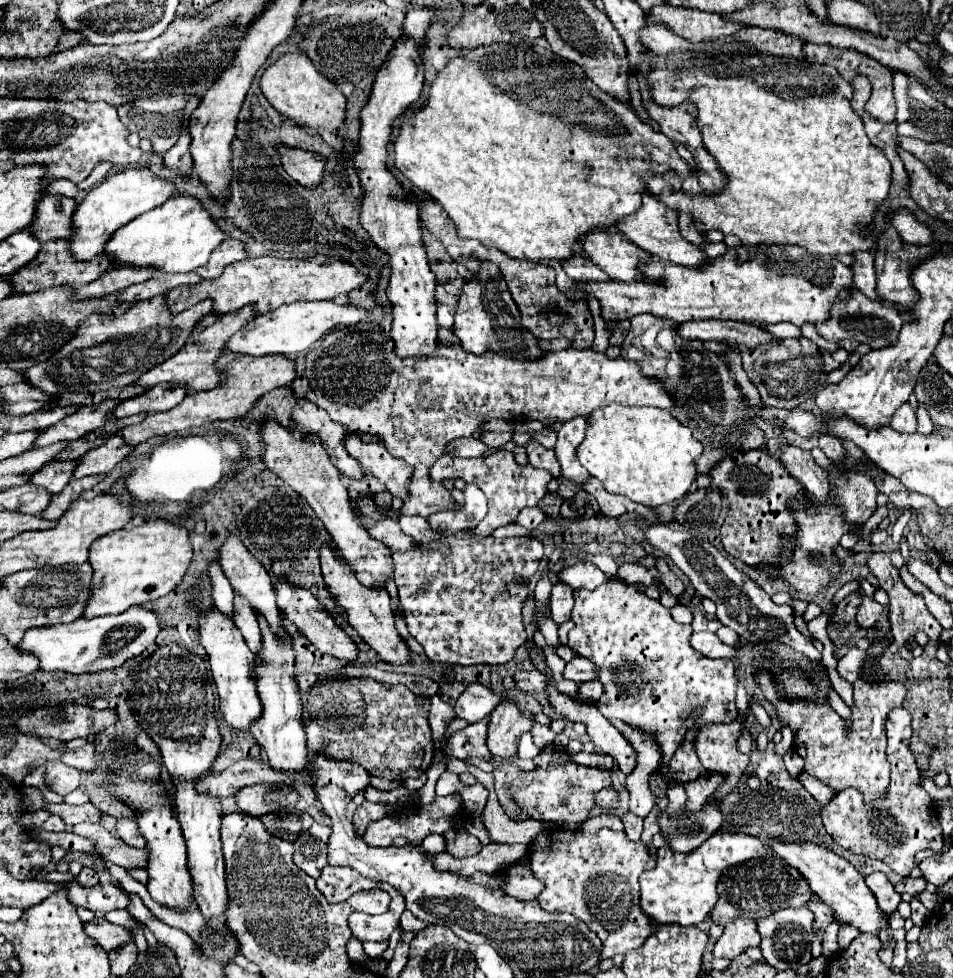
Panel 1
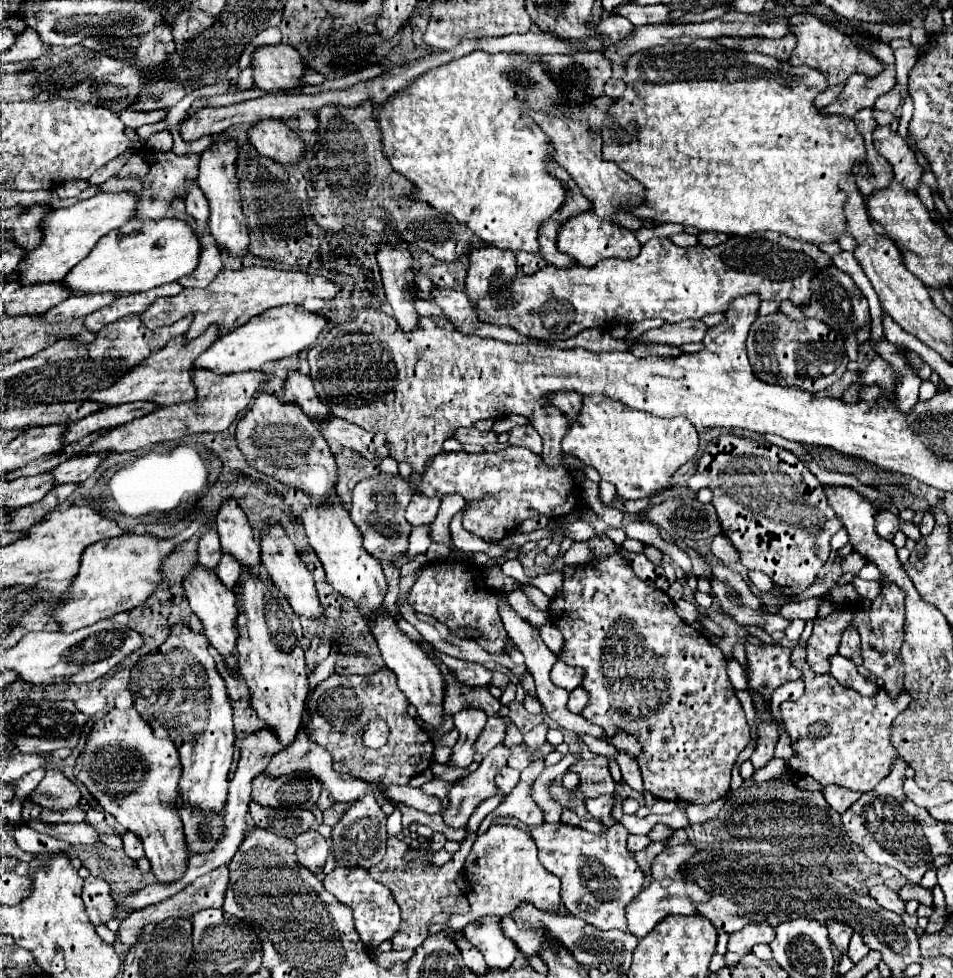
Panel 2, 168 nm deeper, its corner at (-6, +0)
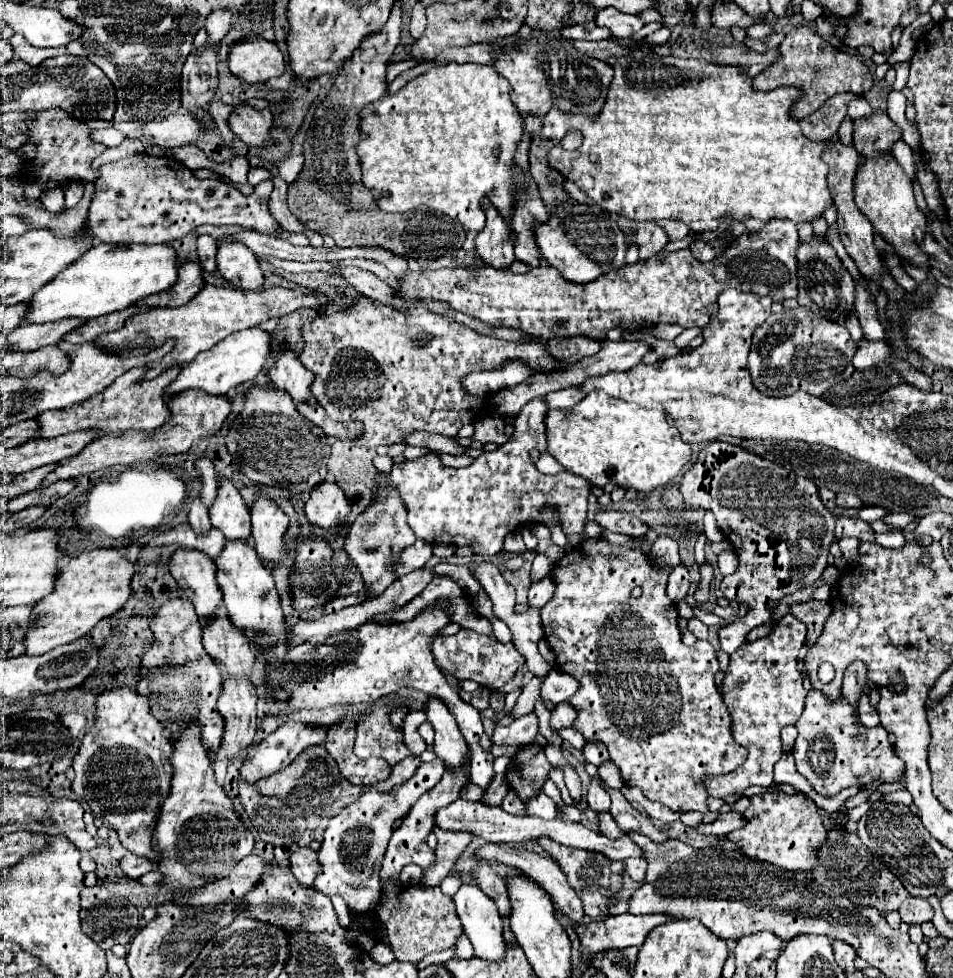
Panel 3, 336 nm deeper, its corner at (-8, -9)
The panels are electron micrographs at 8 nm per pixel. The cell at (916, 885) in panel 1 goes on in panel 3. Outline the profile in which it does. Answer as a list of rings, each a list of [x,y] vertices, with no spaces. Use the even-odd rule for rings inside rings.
[[[907,897],[903,901],[903,905],[899,907],[899,915],[909,925],[913,925],[913,923],[925,923],[925,921],[933,919],[933,907],[929,905],[927,899]]]

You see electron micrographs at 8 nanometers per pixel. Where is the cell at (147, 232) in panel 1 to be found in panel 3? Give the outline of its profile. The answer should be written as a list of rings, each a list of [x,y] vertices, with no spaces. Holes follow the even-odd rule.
[[[97,243],[79,261],[59,273],[31,299],[29,323],[57,321],[65,317],[95,319],[135,305],[137,301],[169,289],[177,281],[177,251],[171,245],[111,245]]]

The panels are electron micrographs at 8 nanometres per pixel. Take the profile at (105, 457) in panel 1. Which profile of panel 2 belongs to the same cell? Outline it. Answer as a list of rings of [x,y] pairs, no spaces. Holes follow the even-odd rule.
[[[107,454],[85,456],[85,458],[73,456],[73,458],[61,462],[59,466],[55,466],[55,468],[51,470],[53,482],[55,482],[55,484],[63,484],[63,482],[79,484],[79,482],[85,482],[85,480],[95,472],[95,468],[103,462],[105,456],[107,456]]]

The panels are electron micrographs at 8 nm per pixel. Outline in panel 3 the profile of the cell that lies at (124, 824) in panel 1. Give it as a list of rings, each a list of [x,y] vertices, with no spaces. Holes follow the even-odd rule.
[[[127,853],[121,859],[121,869],[129,879],[139,879],[141,875],[145,875],[153,869],[153,861],[149,861],[147,857],[137,857],[133,853]]]

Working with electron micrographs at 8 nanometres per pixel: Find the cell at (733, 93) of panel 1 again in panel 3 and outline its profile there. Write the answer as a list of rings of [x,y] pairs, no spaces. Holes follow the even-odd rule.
[[[653,51],[645,53],[633,53],[629,57],[617,59],[615,65],[615,77],[611,81],[609,93],[607,93],[607,101],[605,107],[601,109],[601,115],[597,119],[589,119],[585,115],[569,115],[569,113],[561,113],[557,107],[553,107],[545,119],[543,119],[543,137],[551,139],[555,143],[555,147],[549,151],[549,165],[557,171],[561,171],[567,179],[573,179],[597,205],[601,205],[603,209],[623,215],[631,221],[661,221],[661,219],[671,219],[671,221],[683,221],[693,233],[705,233],[705,231],[715,231],[719,229],[723,223],[743,223],[747,227],[749,233],[757,233],[759,229],[763,229],[769,221],[773,219],[789,219],[795,225],[799,223],[815,223],[817,219],[823,217],[823,211],[831,205],[835,205],[829,187],[827,187],[827,165],[823,163],[821,155],[827,147],[835,145],[839,139],[827,139],[827,141],[811,141],[805,139],[805,135],[801,133],[799,121],[795,121],[791,117],[791,105],[795,105],[795,101],[799,101],[805,93],[801,93],[801,89],[797,87],[777,87],[771,91],[759,91],[753,89],[753,79],[743,73],[739,67],[733,65],[713,65],[701,59],[681,59],[681,57],[659,57]],[[569,129],[579,129],[583,133],[583,145],[569,153],[565,149],[559,147],[559,141],[567,135]],[[589,155],[597,155],[599,159],[593,163],[589,159]]]

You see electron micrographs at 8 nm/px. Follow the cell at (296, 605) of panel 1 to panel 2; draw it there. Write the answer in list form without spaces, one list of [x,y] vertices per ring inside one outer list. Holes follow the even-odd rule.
[[[269,524],[263,532],[261,532],[261,562],[267,568],[269,576],[273,578],[275,586],[285,594],[287,602],[291,604],[291,608],[307,618],[319,618],[321,616],[321,604],[315,592],[315,584],[313,584],[313,576],[311,572],[305,568],[305,564],[299,558],[299,550],[295,548],[295,544],[291,542],[291,538],[287,536],[285,528],[279,524]]]

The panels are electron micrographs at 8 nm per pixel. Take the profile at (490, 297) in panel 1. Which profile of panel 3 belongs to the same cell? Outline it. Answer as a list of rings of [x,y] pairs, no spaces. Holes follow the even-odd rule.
[[[481,201],[481,205],[487,213],[485,229],[475,237],[475,251],[481,261],[481,267],[493,267],[497,271],[509,269],[509,265],[515,261],[509,229],[489,201]]]

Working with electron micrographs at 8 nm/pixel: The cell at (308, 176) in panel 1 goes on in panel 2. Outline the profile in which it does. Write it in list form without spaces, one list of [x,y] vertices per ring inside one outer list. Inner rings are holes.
[[[259,120],[249,128],[249,142],[257,148],[261,156],[273,158],[277,162],[299,162],[303,158],[301,138],[287,128],[283,120]]]

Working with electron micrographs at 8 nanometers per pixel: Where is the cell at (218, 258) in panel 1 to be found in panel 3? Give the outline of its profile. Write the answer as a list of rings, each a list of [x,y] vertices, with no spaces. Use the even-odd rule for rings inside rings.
[[[187,261],[179,267],[179,279],[177,283],[167,289],[165,293],[157,293],[149,297],[149,301],[139,301],[137,305],[149,305],[149,307],[181,307],[189,303],[205,285],[203,267],[195,261]]]

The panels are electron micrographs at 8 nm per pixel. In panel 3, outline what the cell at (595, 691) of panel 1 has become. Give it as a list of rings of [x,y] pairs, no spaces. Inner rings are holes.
[[[561,703],[551,713],[551,727],[553,727],[553,731],[557,731],[561,727],[571,727],[575,719],[577,719],[577,711],[573,709],[573,705]]]

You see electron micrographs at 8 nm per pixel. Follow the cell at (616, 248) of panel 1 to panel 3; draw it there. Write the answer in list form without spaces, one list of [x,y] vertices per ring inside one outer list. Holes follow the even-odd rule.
[[[559,203],[551,209],[551,221],[547,225],[535,225],[535,239],[543,259],[559,269],[559,273],[575,283],[589,283],[625,265],[627,243],[625,235],[617,227],[615,215],[601,209],[595,203]]]

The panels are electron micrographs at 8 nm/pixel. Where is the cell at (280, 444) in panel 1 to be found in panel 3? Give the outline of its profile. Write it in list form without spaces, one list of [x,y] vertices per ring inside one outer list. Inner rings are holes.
[[[253,387],[247,391],[247,403],[245,409],[233,419],[231,429],[227,433],[227,449],[235,457],[239,471],[259,485],[277,485],[291,493],[303,493],[313,491],[313,485],[325,481],[327,477],[327,461],[331,455],[331,447],[327,443],[327,435],[323,429],[317,429],[311,421],[305,421],[295,409],[297,405],[285,391],[277,391],[273,387]]]

